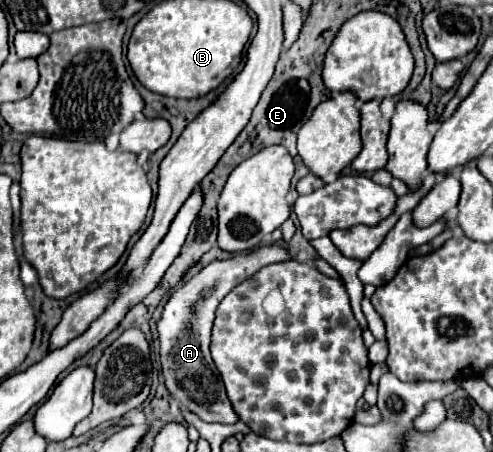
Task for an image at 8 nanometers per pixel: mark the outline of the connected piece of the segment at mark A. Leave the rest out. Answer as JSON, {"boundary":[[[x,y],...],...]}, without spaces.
{"boundary":[[[262,246],[252,252],[234,254],[226,260],[216,260],[202,268],[192,280],[188,280],[180,290],[176,290],[164,306],[162,318],[158,320],[160,334],[160,360],[164,370],[166,388],[172,396],[180,398],[182,406],[198,414],[204,422],[236,424],[240,418],[226,396],[220,372],[216,370],[210,356],[210,330],[214,322],[214,312],[222,298],[244,278],[250,278],[260,268],[272,262],[284,262],[288,252],[280,246]]]}

